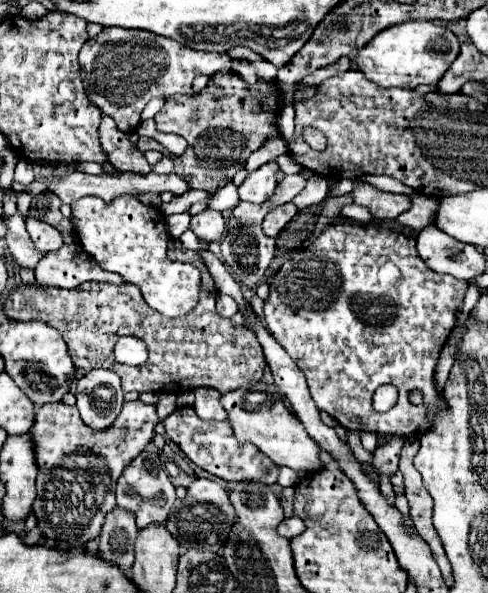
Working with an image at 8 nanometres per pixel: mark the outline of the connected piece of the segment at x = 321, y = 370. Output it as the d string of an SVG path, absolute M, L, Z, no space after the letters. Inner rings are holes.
M336 222L328 224L306 250L296 252L294 258L282 264L270 284L264 316L274 338L304 372L318 410L330 414L346 430L366 430L410 440L420 438L428 430L430 420L434 420L434 412L442 410L434 368L454 328L466 288L466 282L430 270L416 252L416 240L374 224ZM382 384L396 386L400 396L392 410L378 414L372 410L372 394ZM416 390L424 396L420 406L414 406L408 398Z

